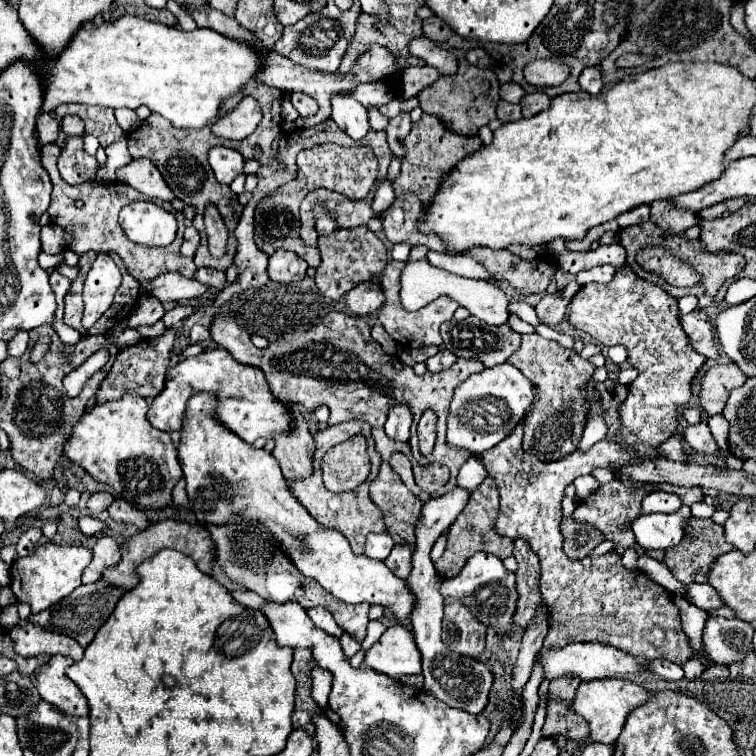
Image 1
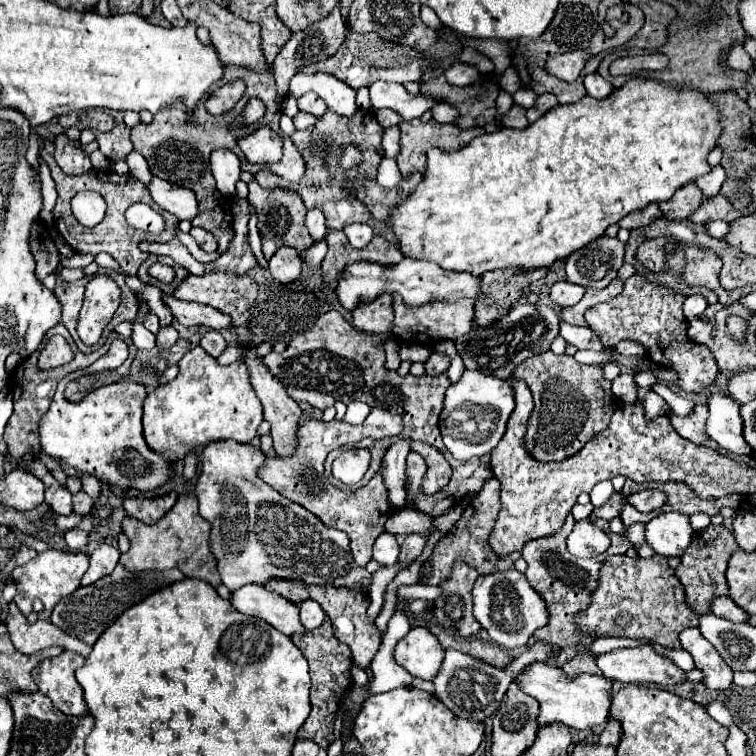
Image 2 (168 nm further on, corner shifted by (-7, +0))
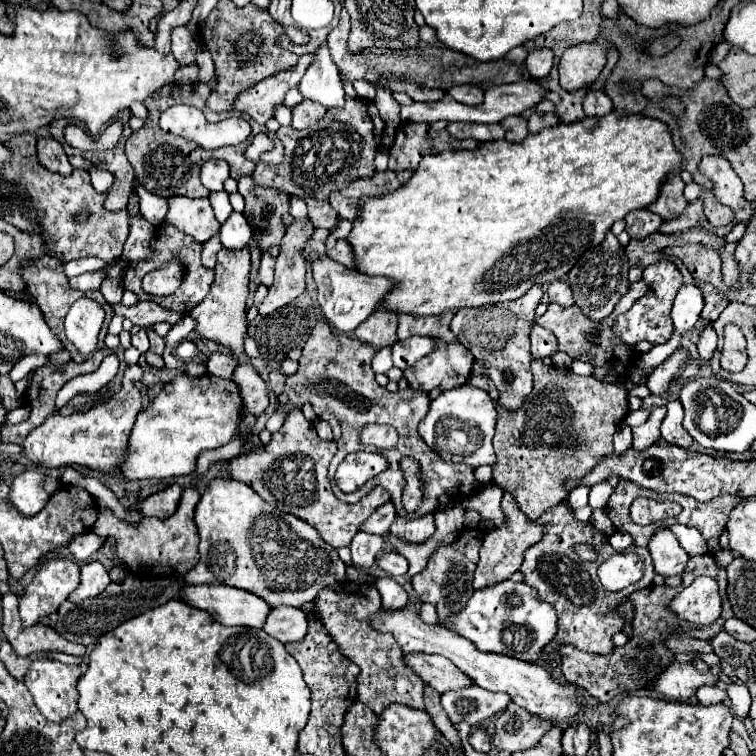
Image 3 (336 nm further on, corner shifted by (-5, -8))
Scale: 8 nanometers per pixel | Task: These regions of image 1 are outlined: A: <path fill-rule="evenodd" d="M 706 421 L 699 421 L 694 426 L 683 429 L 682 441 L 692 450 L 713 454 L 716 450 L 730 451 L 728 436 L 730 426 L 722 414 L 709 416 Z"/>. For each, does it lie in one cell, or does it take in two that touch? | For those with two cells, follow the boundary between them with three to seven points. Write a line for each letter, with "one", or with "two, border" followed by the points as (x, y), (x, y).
A: two, border (706, 420), (711, 435), (718, 449)

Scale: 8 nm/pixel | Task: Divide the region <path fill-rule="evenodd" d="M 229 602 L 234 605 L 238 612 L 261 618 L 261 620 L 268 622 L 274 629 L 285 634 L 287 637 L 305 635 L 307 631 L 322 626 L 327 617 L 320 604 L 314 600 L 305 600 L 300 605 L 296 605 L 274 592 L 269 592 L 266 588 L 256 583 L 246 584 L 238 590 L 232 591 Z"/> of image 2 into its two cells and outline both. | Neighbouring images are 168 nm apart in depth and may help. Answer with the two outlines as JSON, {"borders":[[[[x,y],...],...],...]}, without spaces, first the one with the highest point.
{"borders":[[[[256,583],[232,591],[229,602],[242,614],[261,618],[287,637],[307,634],[300,619],[299,605],[269,592]]],[[[305,600],[299,605],[300,619],[307,631],[314,630],[325,622],[326,612],[321,609],[320,604],[314,600]]]]}

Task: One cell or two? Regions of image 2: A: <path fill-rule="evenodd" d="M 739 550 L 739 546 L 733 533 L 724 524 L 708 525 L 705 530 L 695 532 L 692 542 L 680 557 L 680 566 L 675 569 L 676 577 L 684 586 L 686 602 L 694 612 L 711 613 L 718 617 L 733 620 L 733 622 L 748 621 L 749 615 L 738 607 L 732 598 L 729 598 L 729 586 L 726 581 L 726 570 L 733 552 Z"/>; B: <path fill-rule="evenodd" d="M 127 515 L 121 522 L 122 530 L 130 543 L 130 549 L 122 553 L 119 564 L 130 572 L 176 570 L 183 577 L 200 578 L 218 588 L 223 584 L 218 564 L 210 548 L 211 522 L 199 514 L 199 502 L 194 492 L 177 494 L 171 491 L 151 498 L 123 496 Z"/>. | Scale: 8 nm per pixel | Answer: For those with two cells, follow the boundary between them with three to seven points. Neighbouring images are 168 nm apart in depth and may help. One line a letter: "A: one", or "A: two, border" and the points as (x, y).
A: two, border (728, 595), (717, 595), (708, 604), (710, 612)
B: two, border (178, 494), (171, 508), (154, 523), (143, 523), (139, 519), (126, 516)

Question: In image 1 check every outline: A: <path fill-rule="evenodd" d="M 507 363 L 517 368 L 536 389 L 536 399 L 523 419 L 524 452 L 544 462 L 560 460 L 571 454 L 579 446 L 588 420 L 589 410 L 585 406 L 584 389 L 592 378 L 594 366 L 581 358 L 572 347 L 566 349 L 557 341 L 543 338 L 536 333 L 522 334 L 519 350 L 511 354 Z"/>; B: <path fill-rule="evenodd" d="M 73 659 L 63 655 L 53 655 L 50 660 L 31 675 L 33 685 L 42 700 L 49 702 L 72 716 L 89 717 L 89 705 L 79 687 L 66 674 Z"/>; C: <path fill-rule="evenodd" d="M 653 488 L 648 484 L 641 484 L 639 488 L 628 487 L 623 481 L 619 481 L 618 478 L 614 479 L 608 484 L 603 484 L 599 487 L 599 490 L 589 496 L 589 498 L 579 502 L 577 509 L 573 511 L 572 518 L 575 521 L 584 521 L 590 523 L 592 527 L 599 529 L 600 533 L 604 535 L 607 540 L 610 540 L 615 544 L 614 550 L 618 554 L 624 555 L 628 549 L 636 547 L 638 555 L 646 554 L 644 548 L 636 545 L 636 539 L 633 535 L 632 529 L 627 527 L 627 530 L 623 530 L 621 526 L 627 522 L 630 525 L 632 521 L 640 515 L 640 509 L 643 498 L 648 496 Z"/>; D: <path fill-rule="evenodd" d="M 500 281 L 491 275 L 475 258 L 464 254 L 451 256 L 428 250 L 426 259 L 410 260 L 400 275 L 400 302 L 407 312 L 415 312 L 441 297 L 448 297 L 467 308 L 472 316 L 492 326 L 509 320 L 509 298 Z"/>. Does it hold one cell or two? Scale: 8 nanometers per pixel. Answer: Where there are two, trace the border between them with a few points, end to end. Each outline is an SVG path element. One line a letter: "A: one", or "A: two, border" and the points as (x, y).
A: one
B: one
C: one
D: two, border (427, 258), (430, 263), (437, 267), (459, 275), (482, 278), (499, 285)

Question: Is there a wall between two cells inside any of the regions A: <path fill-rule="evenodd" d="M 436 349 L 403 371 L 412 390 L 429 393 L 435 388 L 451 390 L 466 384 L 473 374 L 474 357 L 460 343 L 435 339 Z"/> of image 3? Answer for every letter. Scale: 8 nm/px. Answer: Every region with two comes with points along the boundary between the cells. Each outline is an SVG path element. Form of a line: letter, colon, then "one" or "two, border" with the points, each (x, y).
A: one

